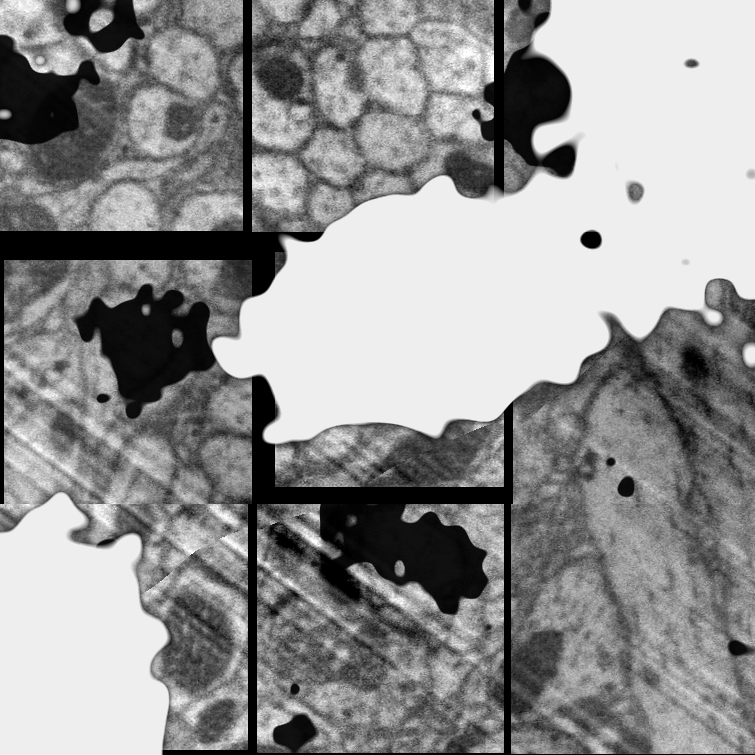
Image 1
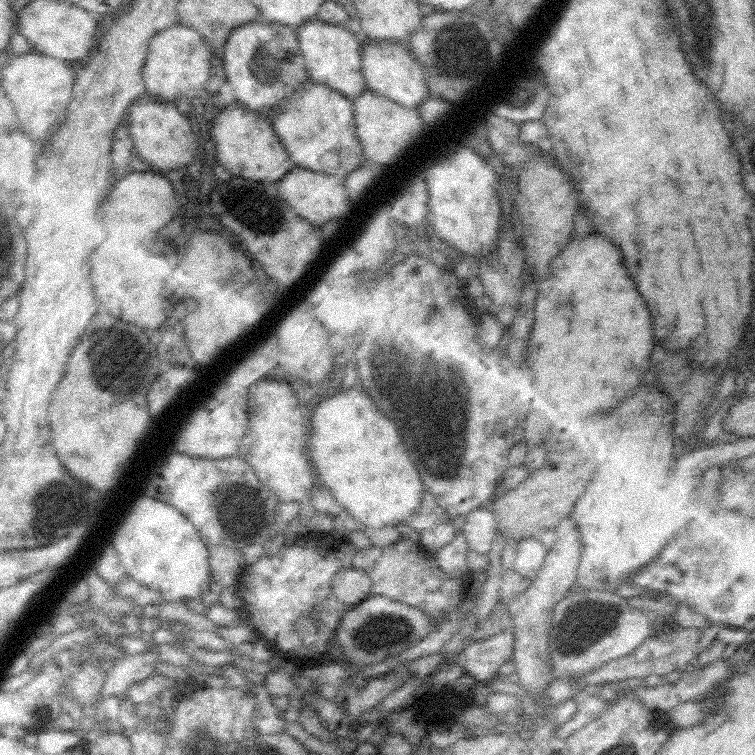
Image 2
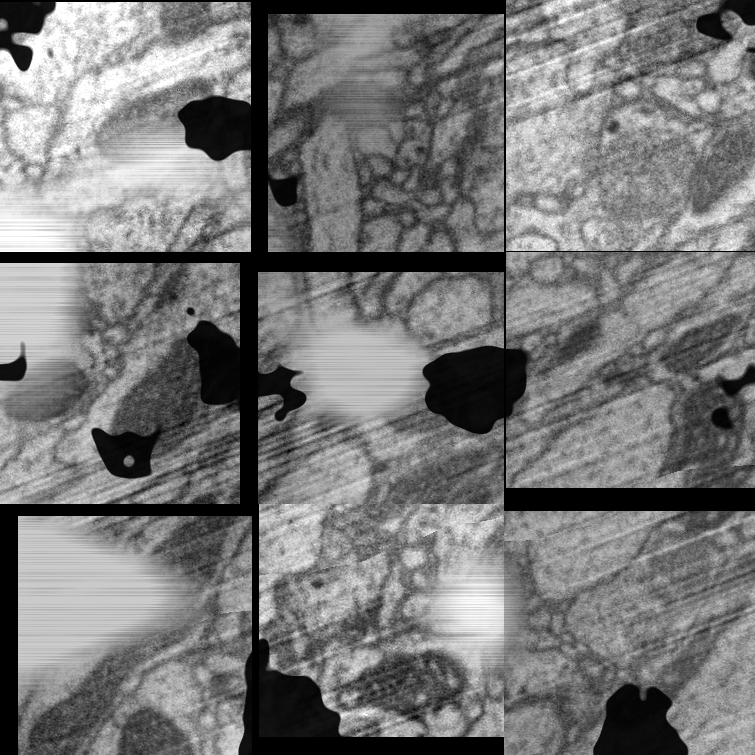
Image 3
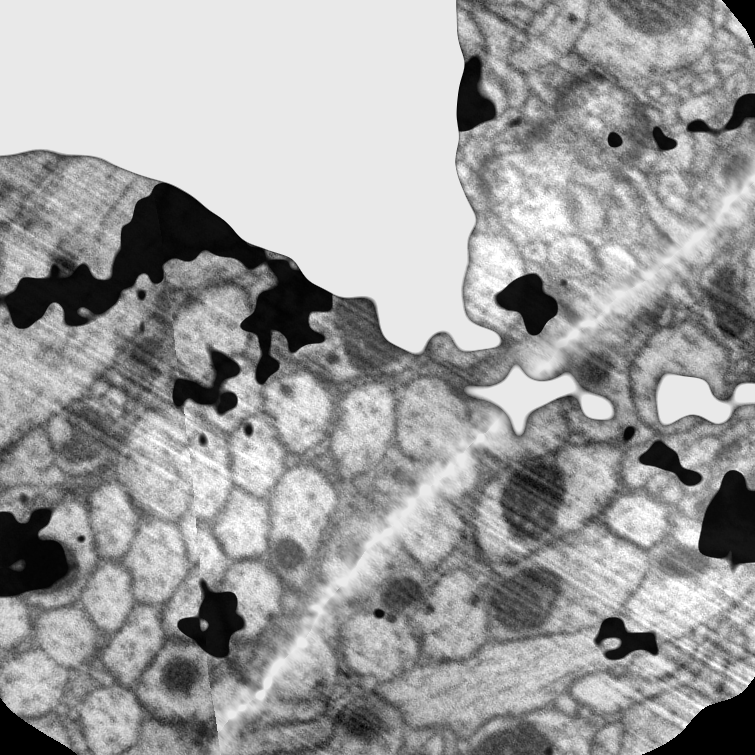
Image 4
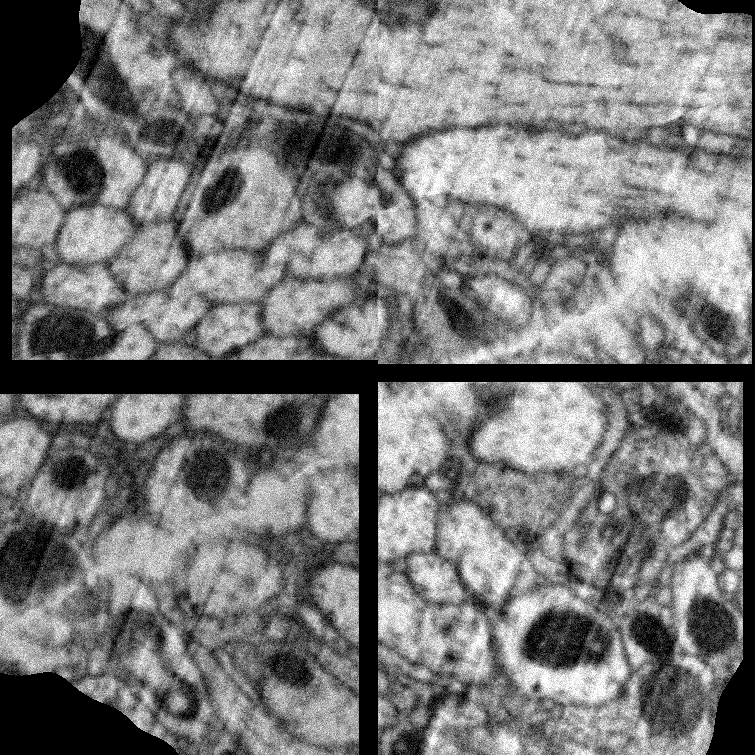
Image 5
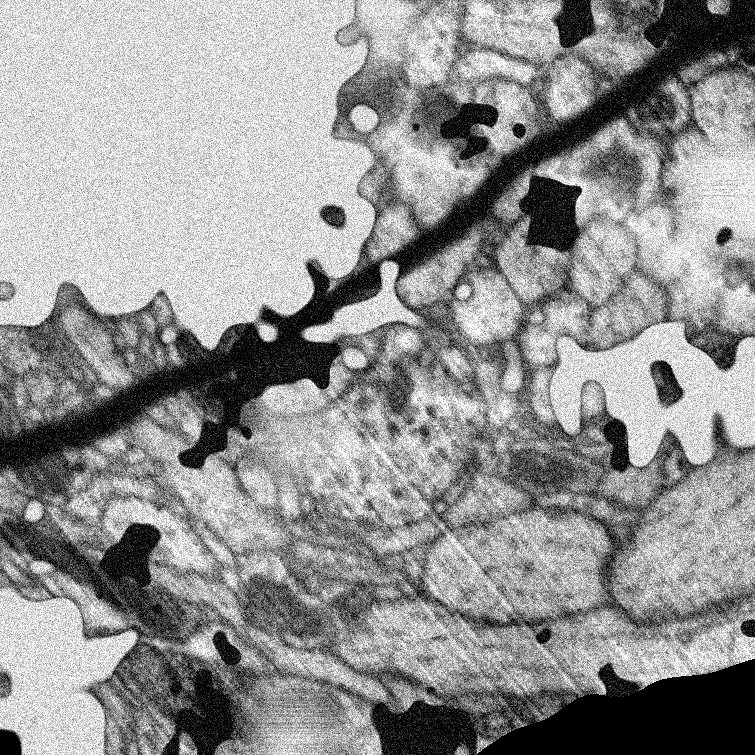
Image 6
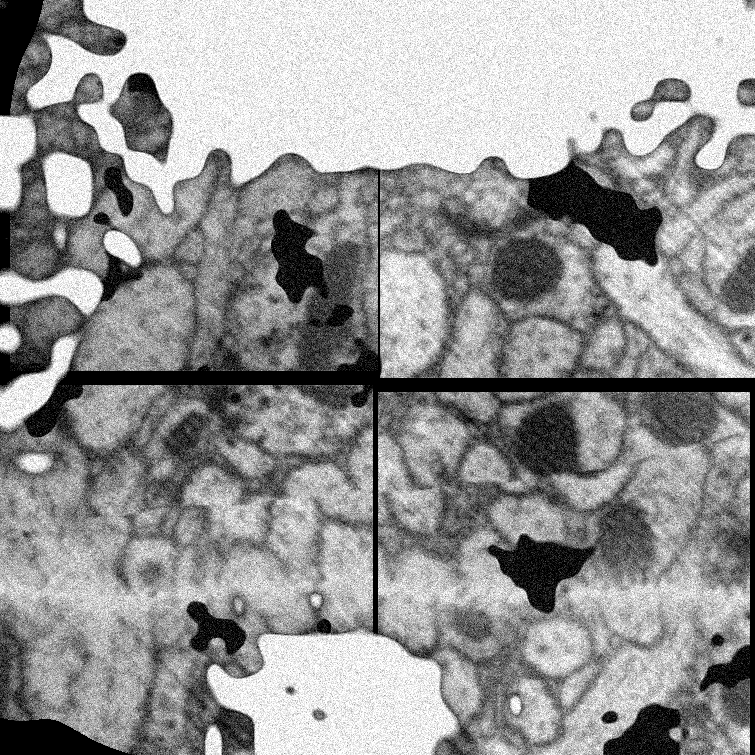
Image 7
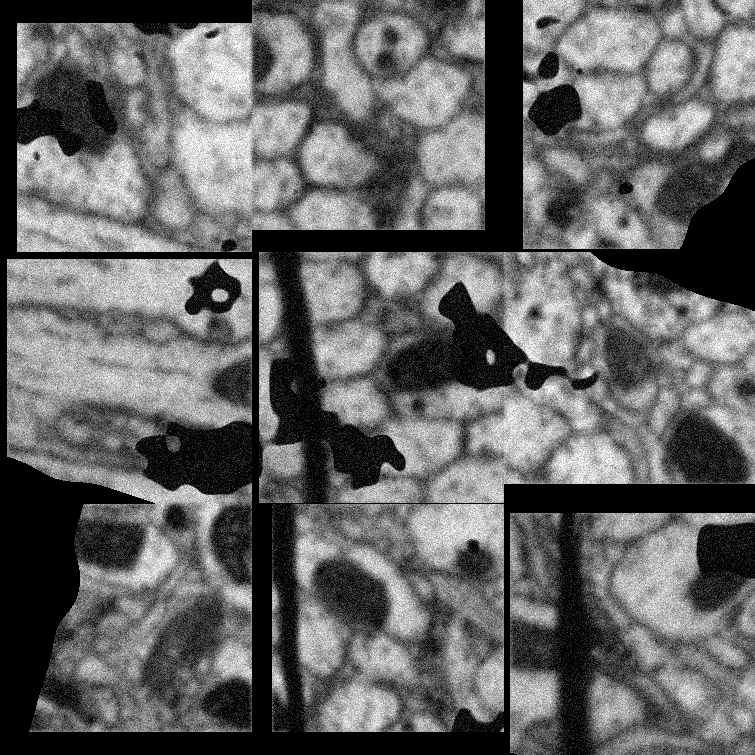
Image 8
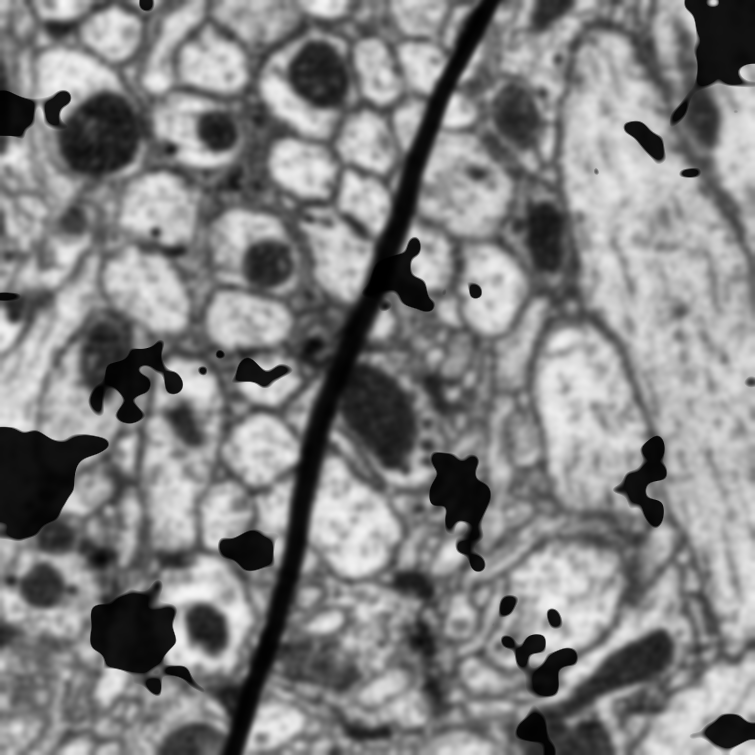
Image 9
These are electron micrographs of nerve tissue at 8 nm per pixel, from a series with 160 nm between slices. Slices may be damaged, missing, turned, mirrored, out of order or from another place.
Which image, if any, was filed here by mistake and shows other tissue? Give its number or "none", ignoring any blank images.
3

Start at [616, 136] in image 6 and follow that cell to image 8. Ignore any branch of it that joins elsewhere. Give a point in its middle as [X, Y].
[270, 185]

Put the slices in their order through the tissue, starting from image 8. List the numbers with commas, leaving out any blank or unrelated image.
8, 1, 5, 9, 4, 2, 7, 6

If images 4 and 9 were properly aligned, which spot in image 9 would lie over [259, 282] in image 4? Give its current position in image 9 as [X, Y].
[486, 335]

